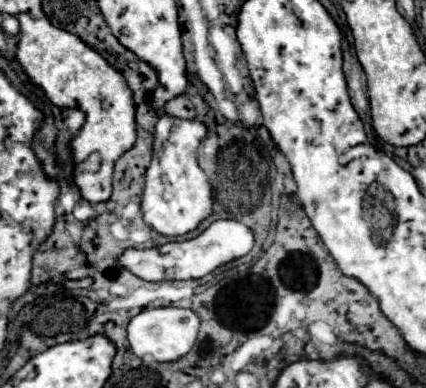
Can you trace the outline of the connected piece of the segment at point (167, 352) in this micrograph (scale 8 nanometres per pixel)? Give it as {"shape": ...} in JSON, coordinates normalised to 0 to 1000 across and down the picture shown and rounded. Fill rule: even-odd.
{"shape":[[[418,791],[343,796],[315,812],[296,843],[305,905],[319,920],[352,915],[366,930],[413,930],[432,920],[455,894],[455,817],[465,812],[451,796],[418,796]]]}

